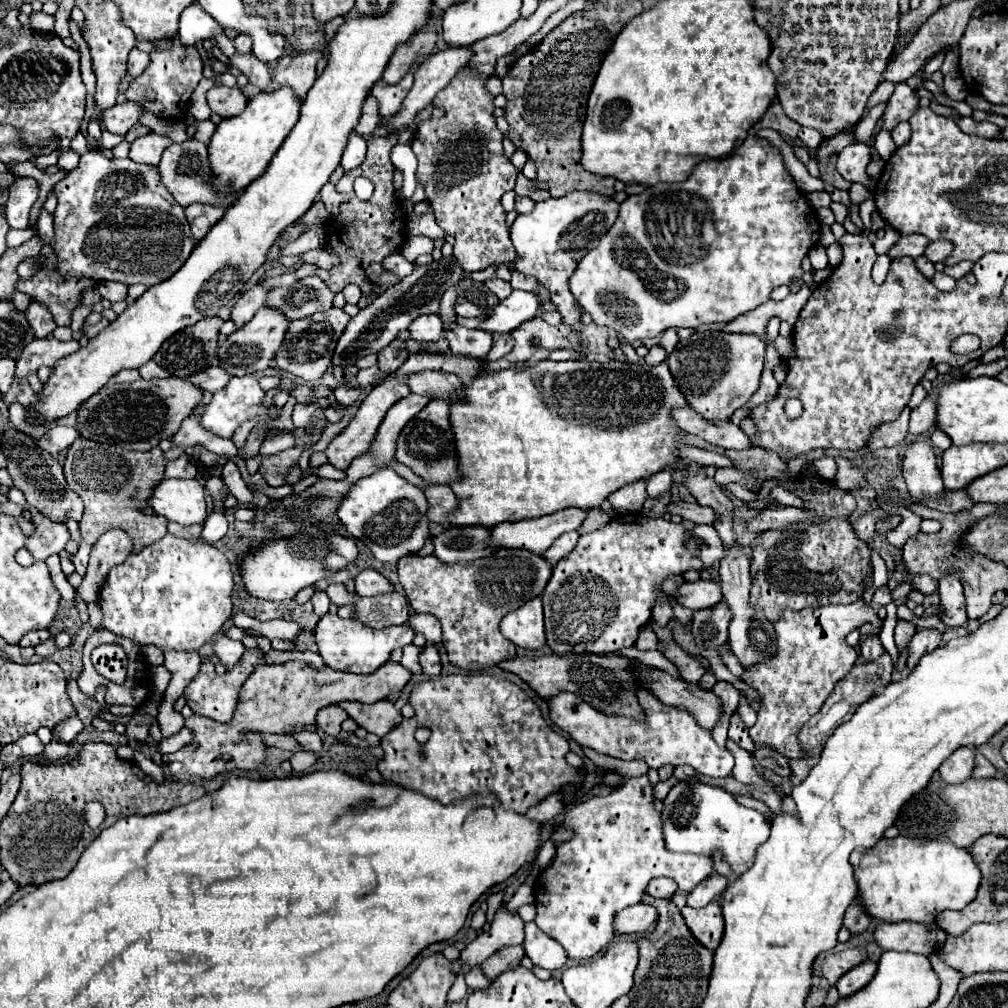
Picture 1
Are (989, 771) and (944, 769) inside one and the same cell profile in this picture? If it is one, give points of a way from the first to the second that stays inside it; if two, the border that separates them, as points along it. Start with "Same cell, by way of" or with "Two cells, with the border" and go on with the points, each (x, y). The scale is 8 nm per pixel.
Two cells, with the border (972, 777), (973, 770), (975, 769), (976, 753)

